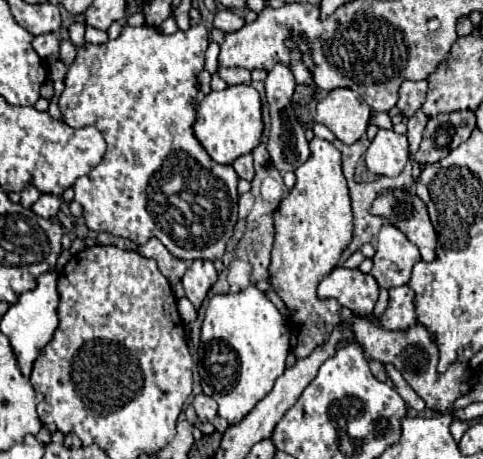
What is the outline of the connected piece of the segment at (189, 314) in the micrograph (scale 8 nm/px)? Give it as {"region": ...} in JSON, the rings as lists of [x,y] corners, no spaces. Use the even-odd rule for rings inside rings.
{"region":[[[182,297],[182,299],[178,299],[178,311],[180,311],[180,317],[184,319],[184,323],[190,323],[190,321],[194,321],[196,319],[196,307],[186,299],[186,297]]]}

